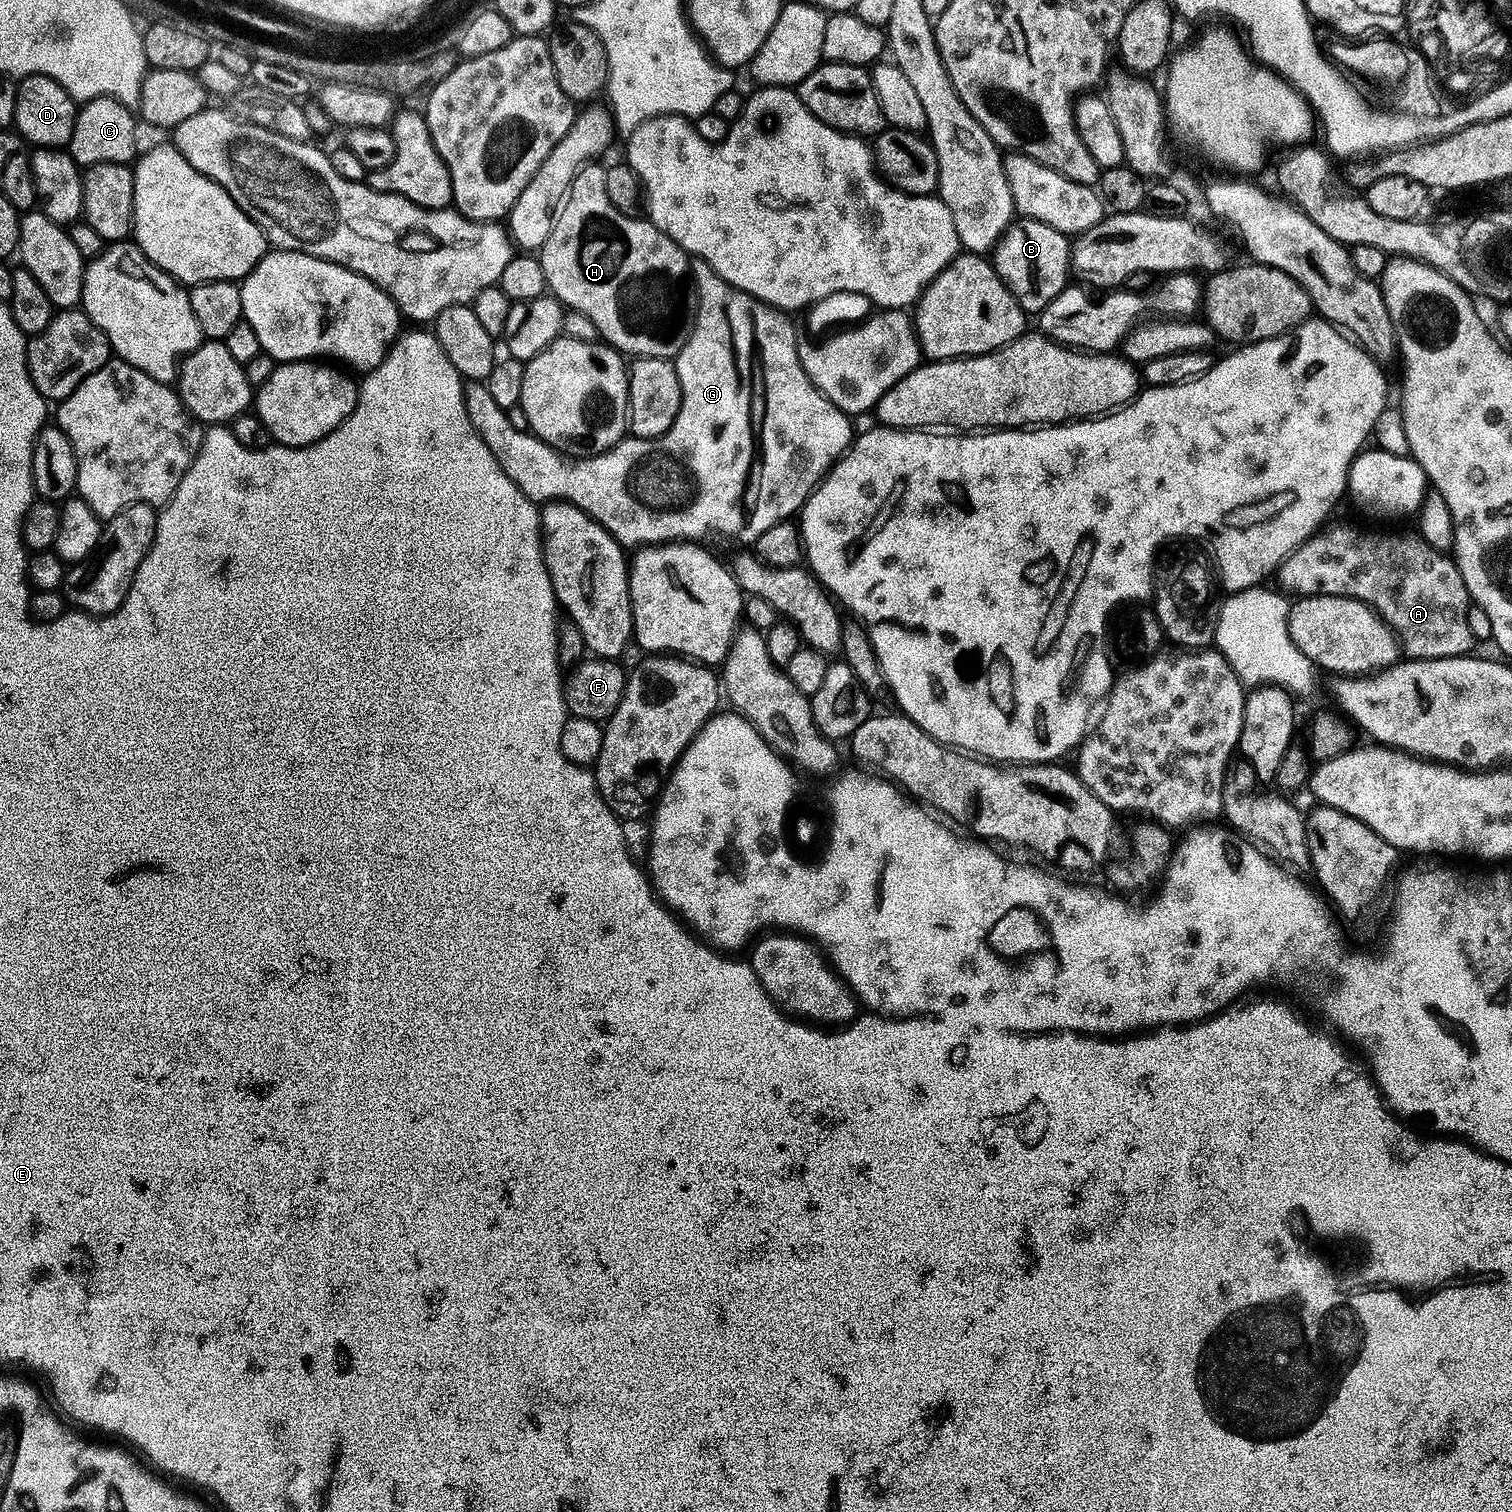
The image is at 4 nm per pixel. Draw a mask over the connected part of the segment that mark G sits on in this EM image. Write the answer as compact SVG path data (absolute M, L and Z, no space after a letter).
M693 261L690 266L690 274L692 278L704 276L704 288L696 292L697 299L700 299L698 310L695 313L696 329L693 330L692 336L686 342L684 351L678 357L679 363L676 364L678 378L684 387L682 410L678 412L678 422L674 422L674 426L670 426L670 430L666 434L662 434L662 438L657 440L625 438L621 444L614 446L608 452L601 452L588 458L592 460L563 460L560 457L563 455L557 449L550 447L546 442L542 442L540 437L532 435L531 431L525 430L523 427L520 429L511 420L510 417L512 416L498 406L498 403L494 402L494 397L490 394L487 383L469 383L464 393L470 418L480 432L480 437L487 444L490 444L490 454L494 454L494 458L498 462L498 466L502 466L506 478L510 478L510 482L514 482L514 486L518 486L518 490L522 490L522 494L527 500L532 501L537 506L557 502L573 504L575 508L582 510L590 518L597 520L625 550L639 550L657 544L676 544L680 541L708 542L706 540L710 539L711 536L725 536L726 539L733 540L737 545L744 546L744 532L748 532L748 524L752 524L752 508L756 508L756 504L752 504L751 498L746 493L758 454L758 436L754 431L754 424L752 428L752 364L754 368L754 353L757 351L754 322L762 315L762 312L759 307L756 307L756 302L751 296L746 295L736 287L730 286L721 276L717 275L708 263Z

